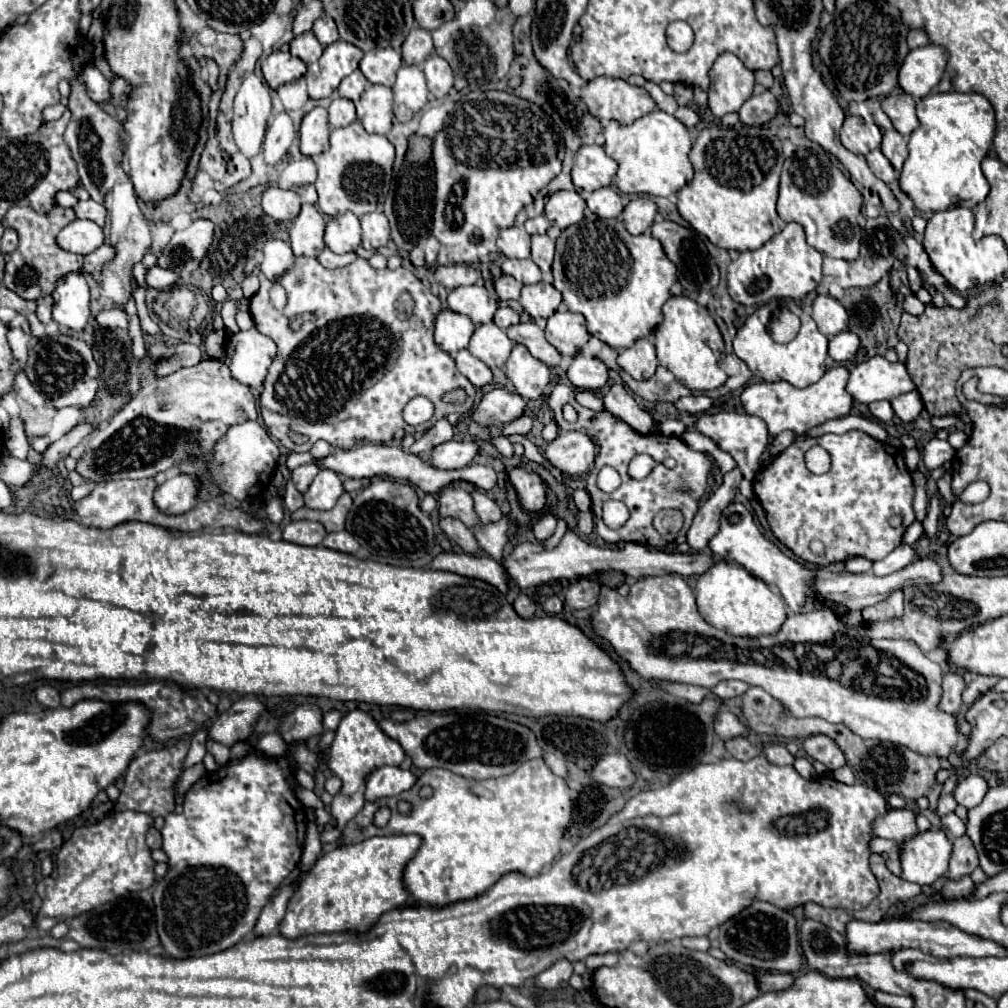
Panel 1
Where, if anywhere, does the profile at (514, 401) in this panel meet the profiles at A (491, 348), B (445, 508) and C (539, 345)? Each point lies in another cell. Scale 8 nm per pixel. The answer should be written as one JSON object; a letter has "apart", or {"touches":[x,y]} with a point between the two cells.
{"A":"apart","B":"apart","C":"apart"}

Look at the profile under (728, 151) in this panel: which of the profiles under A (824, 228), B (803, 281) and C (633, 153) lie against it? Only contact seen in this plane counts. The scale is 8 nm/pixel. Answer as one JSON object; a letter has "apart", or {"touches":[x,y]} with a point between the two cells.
{"A":{"touches":[778,189]},"B":{"touches":[764,243]},"C":{"touches":[691,165]}}

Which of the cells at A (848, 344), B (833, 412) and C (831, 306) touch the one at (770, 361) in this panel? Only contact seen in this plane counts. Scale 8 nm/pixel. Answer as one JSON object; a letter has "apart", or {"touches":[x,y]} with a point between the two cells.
{"A":{"touches":[827,346]},"B":{"touches":[792,384]},"C":{"touches":[817,326]}}

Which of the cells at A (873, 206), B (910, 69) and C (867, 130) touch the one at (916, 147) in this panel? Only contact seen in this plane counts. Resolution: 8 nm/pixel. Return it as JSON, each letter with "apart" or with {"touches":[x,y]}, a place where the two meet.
{"A":"apart","B":{"touches":[927,94]},"C":"apart"}

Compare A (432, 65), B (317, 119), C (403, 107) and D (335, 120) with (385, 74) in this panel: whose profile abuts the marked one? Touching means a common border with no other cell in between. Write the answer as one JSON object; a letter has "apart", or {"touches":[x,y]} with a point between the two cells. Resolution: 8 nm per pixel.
{"A":"apart","B":"apart","C":{"touches":[396,75]},"D":"apart"}

